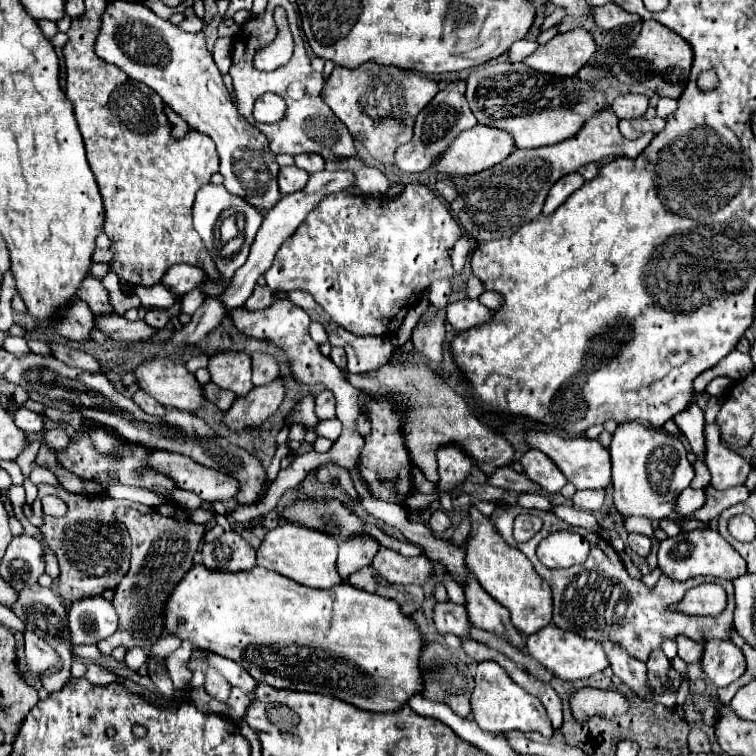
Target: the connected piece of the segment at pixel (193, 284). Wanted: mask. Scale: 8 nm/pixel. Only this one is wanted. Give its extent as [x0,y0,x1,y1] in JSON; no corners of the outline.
[163,264,207,296]

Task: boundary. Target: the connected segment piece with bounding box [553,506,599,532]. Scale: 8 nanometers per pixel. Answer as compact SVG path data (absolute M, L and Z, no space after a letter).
M553 506L553 512L569 522L571 526L579 526L579 528L585 528L585 530L591 530L591 532L597 532L599 530L599 524L595 520L595 516L591 512L585 512L585 510L579 510L575 506Z

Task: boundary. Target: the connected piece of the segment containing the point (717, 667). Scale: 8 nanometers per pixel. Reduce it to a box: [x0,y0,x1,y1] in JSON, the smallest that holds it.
[701,640,745,686]

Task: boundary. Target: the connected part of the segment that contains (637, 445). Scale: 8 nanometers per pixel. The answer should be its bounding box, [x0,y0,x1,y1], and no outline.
[609,422,695,520]

